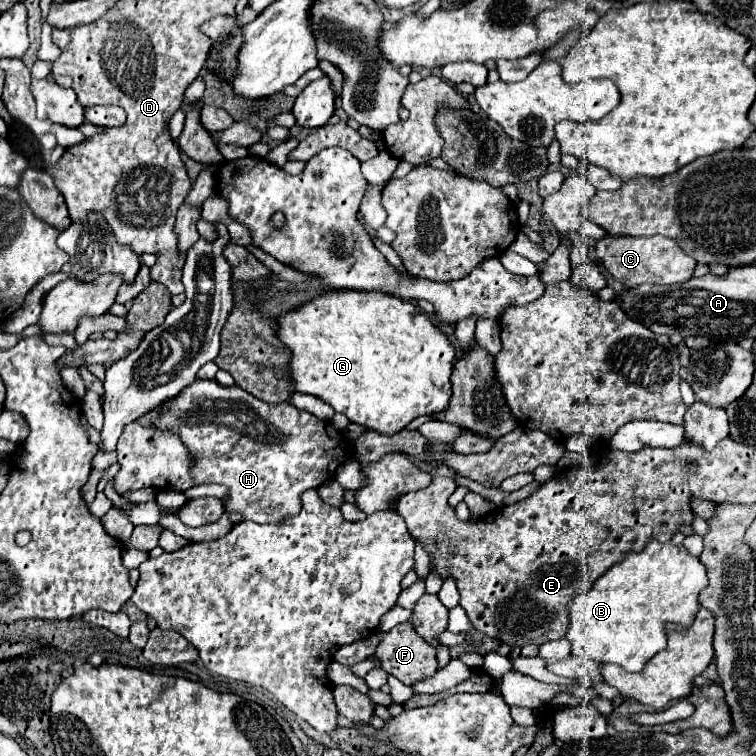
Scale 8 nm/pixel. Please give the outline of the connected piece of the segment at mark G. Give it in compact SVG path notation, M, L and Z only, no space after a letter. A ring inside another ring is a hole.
M324 292L296 310L276 318L276 338L292 354L288 370L294 390L318 396L336 412L348 416L350 422L382 434L394 434L416 416L426 416L448 408L452 396L450 374L454 366L454 348L430 322L430 318L410 300L384 292Z

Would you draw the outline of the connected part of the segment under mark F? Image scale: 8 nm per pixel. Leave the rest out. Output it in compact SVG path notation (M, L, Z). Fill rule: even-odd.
M398 624L386 632L376 648L376 658L380 658L382 668L388 674L408 686L438 670L436 648L426 640L420 640L410 624Z

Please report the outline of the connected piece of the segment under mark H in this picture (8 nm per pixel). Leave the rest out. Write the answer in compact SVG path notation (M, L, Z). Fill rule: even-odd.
M196 378L192 384L188 384L188 388L184 388L184 392L156 406L152 412L146 412L136 422L176 432L190 452L190 474L194 484L226 486L228 494L222 498L226 512L238 512L246 520L258 524L280 524L300 512L300 494L308 488L318 488L320 484L332 480L336 468L344 462L346 452L342 446L346 439L344 432L340 434L330 422L324 422L290 402L268 404L260 398L254 398L236 384L222 386L216 380Z

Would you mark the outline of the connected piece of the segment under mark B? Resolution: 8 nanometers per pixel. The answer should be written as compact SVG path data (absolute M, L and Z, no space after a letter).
M648 540L644 550L628 552L620 564L614 564L596 584L572 598L570 602L570 626L566 638L572 644L572 654L582 656L584 660L610 662L622 666L626 672L640 672L644 664L660 650L666 648L666 622L690 626L698 612L698 594L706 588L706 568L698 556L692 556L684 546L672 542Z

